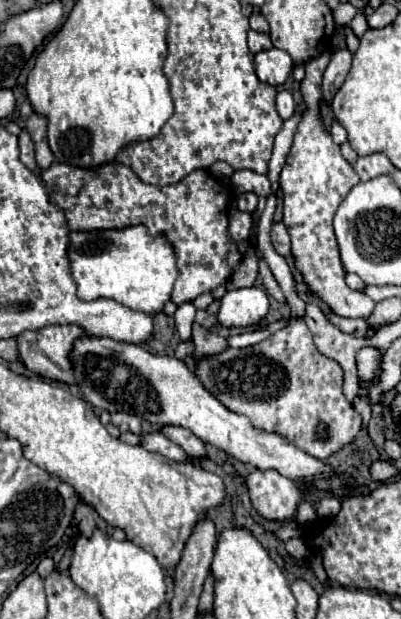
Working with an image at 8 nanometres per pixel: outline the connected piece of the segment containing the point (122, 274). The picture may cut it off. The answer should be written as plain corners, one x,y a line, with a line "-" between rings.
144,225
104,231
74,231
70,235
68,257
72,263
72,275
78,283
78,297
82,301
106,297
146,315
162,313
166,301
172,297
174,281
180,275
176,251
166,237
166,233
150,235

